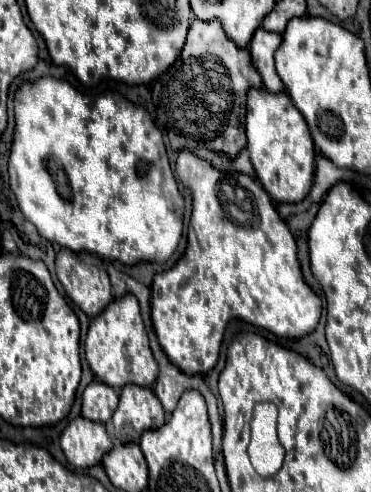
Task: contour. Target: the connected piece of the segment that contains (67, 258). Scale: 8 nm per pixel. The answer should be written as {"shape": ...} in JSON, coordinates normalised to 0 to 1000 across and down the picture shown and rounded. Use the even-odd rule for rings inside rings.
{"shape":[[[164,506],[148,522],[148,555],[181,596],[181,604],[235,640],[235,644],[261,644],[305,608],[305,596],[299,596],[299,575],[294,575],[294,559],[283,551],[283,539],[267,522],[256,518],[202,518],[197,510],[181,510],[181,506]]]}

